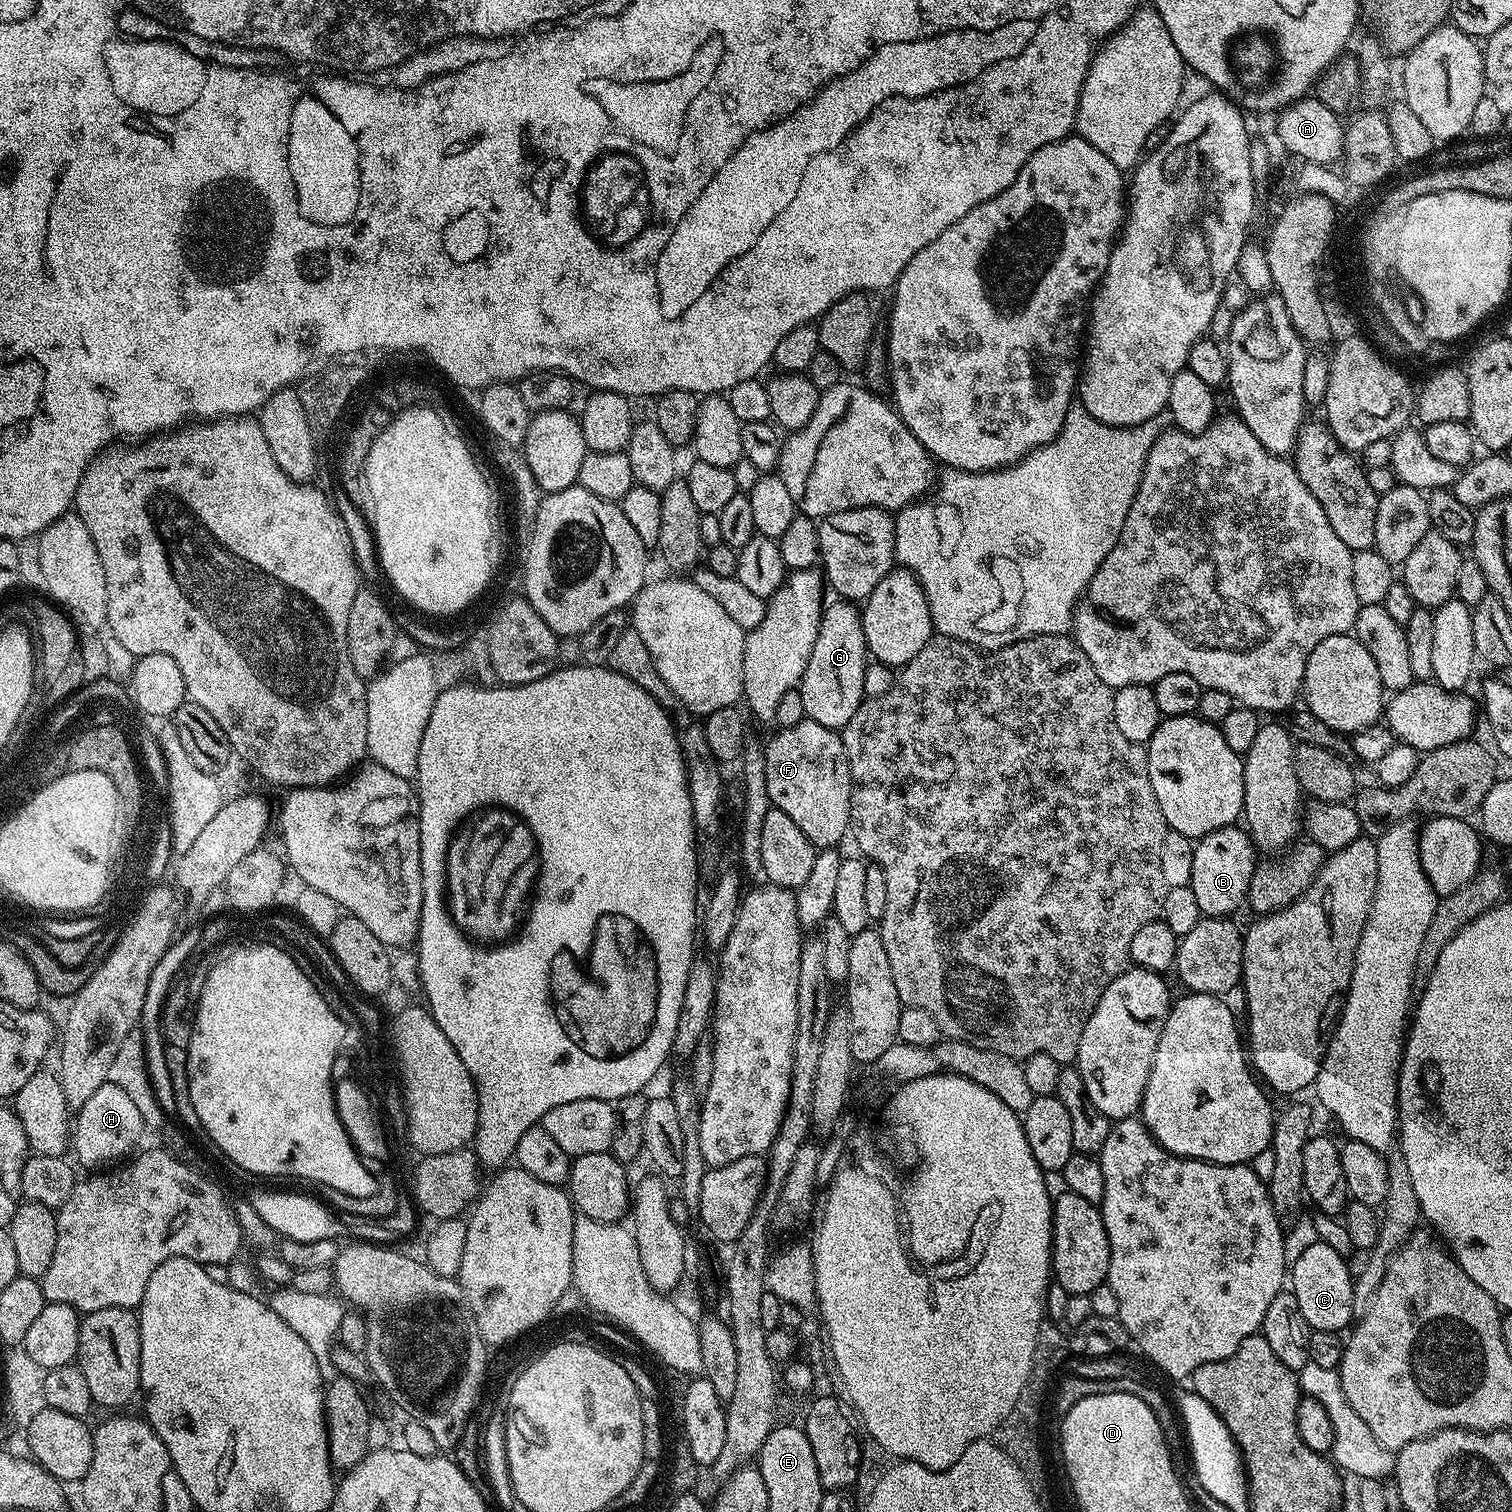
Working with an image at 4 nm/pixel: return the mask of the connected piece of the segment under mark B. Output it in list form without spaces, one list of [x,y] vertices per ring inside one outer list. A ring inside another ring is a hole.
[[[1229,826],[1214,830],[1209,836],[1199,837],[1195,846],[1194,874],[1190,886],[1194,890],[1194,898],[1198,898],[1201,913],[1208,918],[1231,917],[1232,911],[1247,901],[1251,876],[1258,867],[1258,852],[1252,837],[1243,827]]]

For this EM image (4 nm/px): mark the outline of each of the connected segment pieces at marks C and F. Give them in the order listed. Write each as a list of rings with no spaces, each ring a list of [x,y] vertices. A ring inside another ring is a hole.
[[[1313,1242],[1300,1252],[1300,1257],[1290,1264],[1290,1291],[1298,1298],[1298,1310],[1306,1318],[1309,1329],[1339,1333],[1353,1323],[1351,1310],[1353,1273],[1348,1273],[1349,1261],[1330,1246]]]
[[[805,718],[798,726],[780,728],[777,736],[769,744],[763,745],[766,762],[766,790],[771,807],[782,810],[798,825],[798,830],[818,850],[836,848],[849,835],[850,798],[852,797],[852,779],[848,769],[848,759],[844,753],[843,739],[833,729]]]

